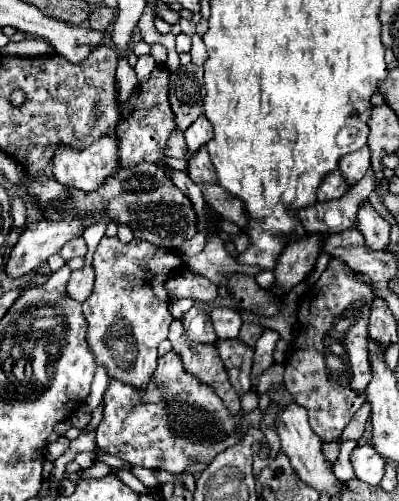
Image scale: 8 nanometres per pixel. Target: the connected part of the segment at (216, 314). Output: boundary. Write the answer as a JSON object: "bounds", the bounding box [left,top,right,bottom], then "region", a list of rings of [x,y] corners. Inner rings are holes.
{"bounds":[210,307,242,339],"region":[[[216,307],[210,311],[210,319],[214,323],[218,339],[238,337],[238,331],[242,327],[242,319],[240,319],[238,311],[228,309],[228,307]]]}

